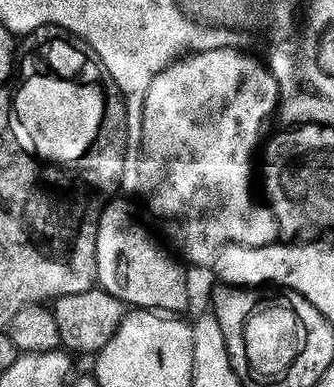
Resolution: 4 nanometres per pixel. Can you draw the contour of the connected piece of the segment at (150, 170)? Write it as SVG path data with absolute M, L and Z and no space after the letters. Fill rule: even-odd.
M199 49L179 56L165 65L160 75L156 75L156 79L152 79L148 91L142 96L140 108L142 108L142 154L138 157L138 189L142 192L147 207L166 224L167 235L174 240L175 247L183 253L181 256L187 262L190 260L194 265L202 265L206 261L207 264L225 245L269 245L279 240L278 221L274 218L273 211L264 202L258 201L257 195L254 194L254 152L257 151L258 144L266 133L266 124L269 123L270 116L273 113L275 116L279 112L280 81L257 56L240 49Z

